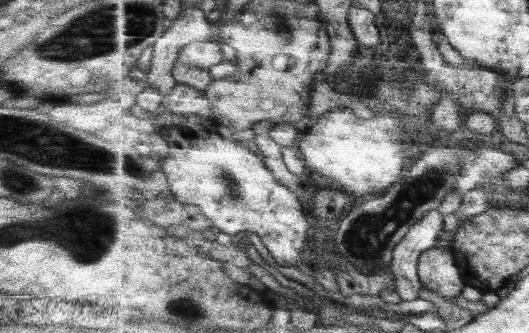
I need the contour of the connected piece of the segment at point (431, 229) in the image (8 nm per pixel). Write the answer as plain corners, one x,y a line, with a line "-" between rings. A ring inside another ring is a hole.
433,210
425,214
397,244
392,271
396,280
395,290
405,302
419,298
419,292
424,286
418,275
420,257
438,245
444,229
444,217

